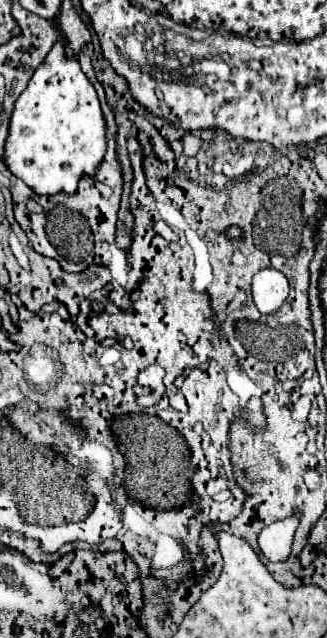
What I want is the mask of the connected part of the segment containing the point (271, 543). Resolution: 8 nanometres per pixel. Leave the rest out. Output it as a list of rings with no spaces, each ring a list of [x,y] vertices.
[[[295,512],[285,521],[267,525],[259,535],[259,549],[269,561],[285,561],[291,551],[295,529],[299,525],[301,513]]]

